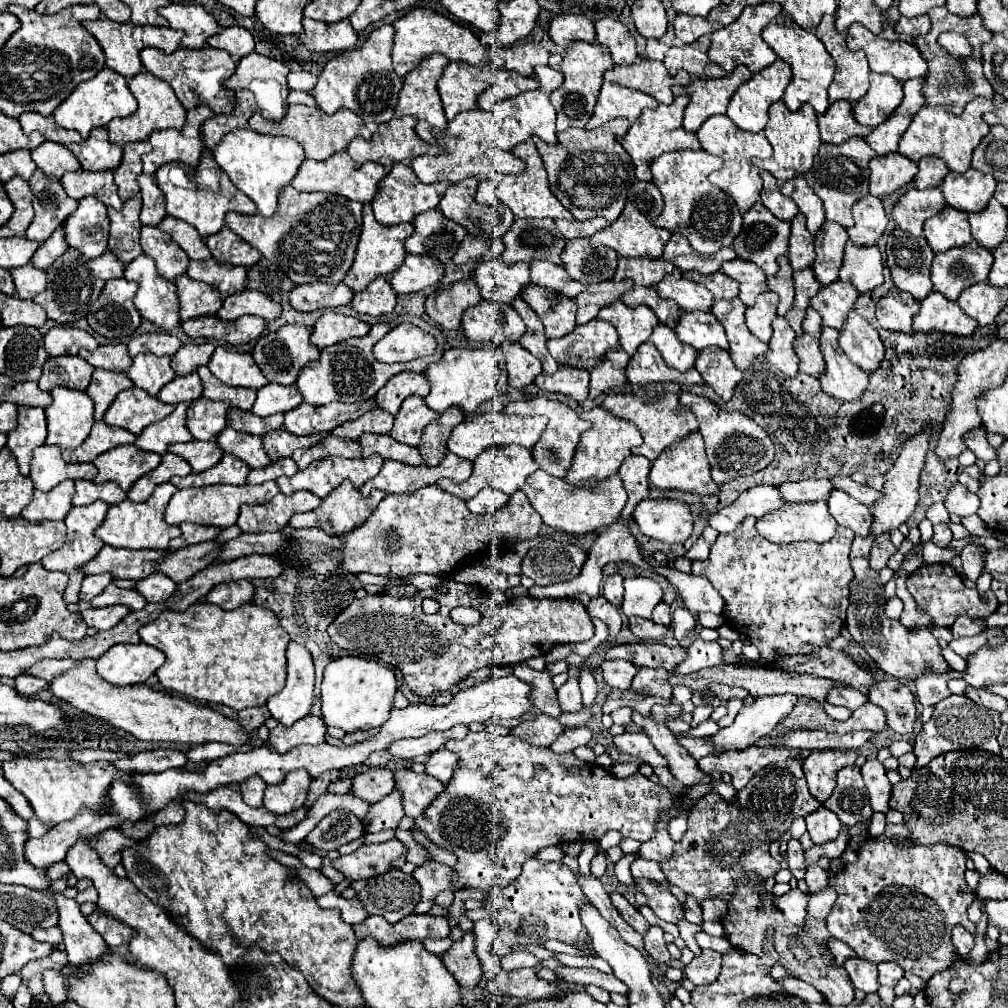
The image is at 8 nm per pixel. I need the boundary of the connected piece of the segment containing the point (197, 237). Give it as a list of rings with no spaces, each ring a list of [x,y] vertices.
[[[165,216],[161,220],[161,224],[159,224],[159,230],[167,232],[187,252],[187,256],[191,260],[207,260],[207,258],[211,258],[211,252],[205,246],[205,240],[201,238],[201,234],[193,226],[181,222],[179,218]]]

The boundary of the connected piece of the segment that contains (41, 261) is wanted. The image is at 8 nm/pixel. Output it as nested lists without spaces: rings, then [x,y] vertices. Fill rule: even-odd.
[[[59,226],[57,230],[55,230],[55,234],[53,236],[49,236],[47,238],[47,242],[43,242],[41,246],[39,246],[39,250],[33,254],[33,258],[31,258],[31,264],[33,266],[37,266],[37,268],[47,268],[47,266],[51,266],[65,250],[67,250],[69,246],[67,246],[67,242],[65,242],[65,234],[63,234],[63,228]]]

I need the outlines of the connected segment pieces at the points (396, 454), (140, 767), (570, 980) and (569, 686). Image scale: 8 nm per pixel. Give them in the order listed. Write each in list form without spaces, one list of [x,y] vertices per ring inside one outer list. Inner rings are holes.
[[[361,434],[359,438],[361,444],[361,454],[369,456],[369,454],[381,454],[385,460],[397,460],[409,466],[421,466],[423,458],[419,454],[417,448],[401,444],[397,440],[393,440],[389,434]]]
[[[149,750],[135,756],[127,756],[111,762],[117,770],[135,774],[135,772],[163,772],[167,768],[181,768],[187,764],[183,752],[177,750]]]
[[[563,966],[563,968],[557,968],[555,970],[557,974],[557,980],[559,982],[567,982],[569,986],[589,986],[589,984],[595,984],[599,988],[605,988],[609,992],[619,992],[619,994],[627,994],[625,990],[625,984],[615,978],[613,974],[603,974],[595,968],[569,968],[569,966]]]
[[[570,665],[566,684],[557,689],[558,699],[563,712],[579,711],[582,706],[581,691],[578,683],[579,671],[576,666]]]

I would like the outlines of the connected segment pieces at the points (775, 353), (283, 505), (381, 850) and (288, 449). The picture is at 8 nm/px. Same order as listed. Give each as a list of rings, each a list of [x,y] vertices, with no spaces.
[[[777,316],[773,320],[773,336],[769,340],[767,362],[777,366],[787,376],[797,374],[799,366],[799,358],[797,354],[793,354],[793,338],[797,338],[793,328],[785,322],[785,318]]]
[[[301,490],[291,496],[279,492],[271,502],[259,506],[241,506],[237,524],[243,532],[277,532],[289,524],[289,518],[295,512],[309,512],[319,506],[319,502],[321,498],[309,490]]]
[[[393,838],[381,844],[363,844],[357,852],[333,860],[333,866],[349,880],[369,880],[383,874],[391,866],[391,860],[403,854],[407,854],[407,848]]]
[[[285,428],[271,430],[263,436],[263,448],[271,460],[279,460],[283,456],[291,456],[299,448],[309,448],[321,442],[327,434],[311,434],[311,436],[293,436]]]

